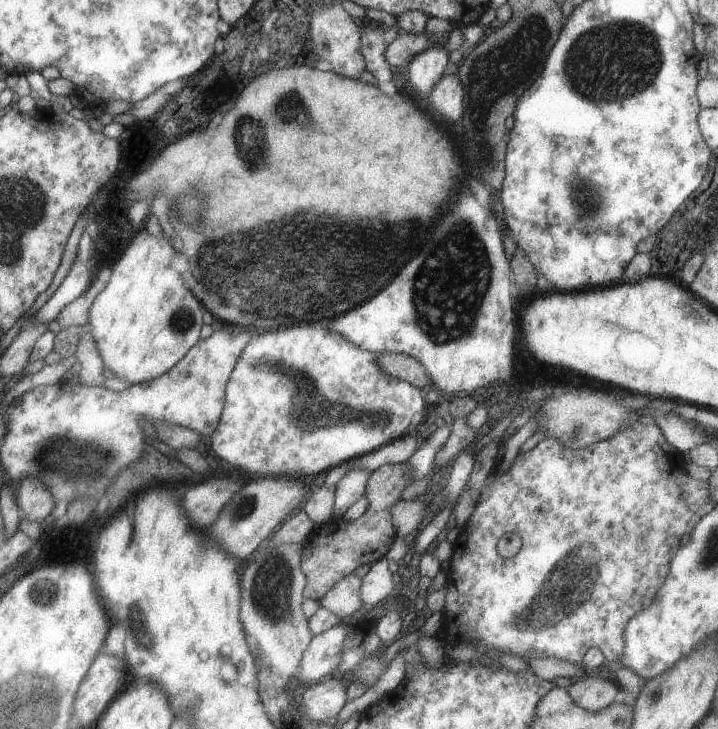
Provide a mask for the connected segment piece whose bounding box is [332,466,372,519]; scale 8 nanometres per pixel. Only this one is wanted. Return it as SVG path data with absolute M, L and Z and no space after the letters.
M352 466L346 470L346 474L340 478L335 486L334 512L332 519L344 517L346 510L356 504L365 495L368 486L368 478L372 472L364 470L362 466Z

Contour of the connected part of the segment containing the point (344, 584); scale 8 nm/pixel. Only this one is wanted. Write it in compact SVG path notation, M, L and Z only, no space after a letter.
M350 573L348 577L337 582L319 602L322 607L338 614L343 620L350 619L365 611L360 590L361 579Z

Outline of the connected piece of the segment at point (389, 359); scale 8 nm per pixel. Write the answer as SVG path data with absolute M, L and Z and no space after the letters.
M382 352L378 354L378 368L390 376L405 379L414 386L426 388L432 384L424 364L418 363L416 358L408 354Z

